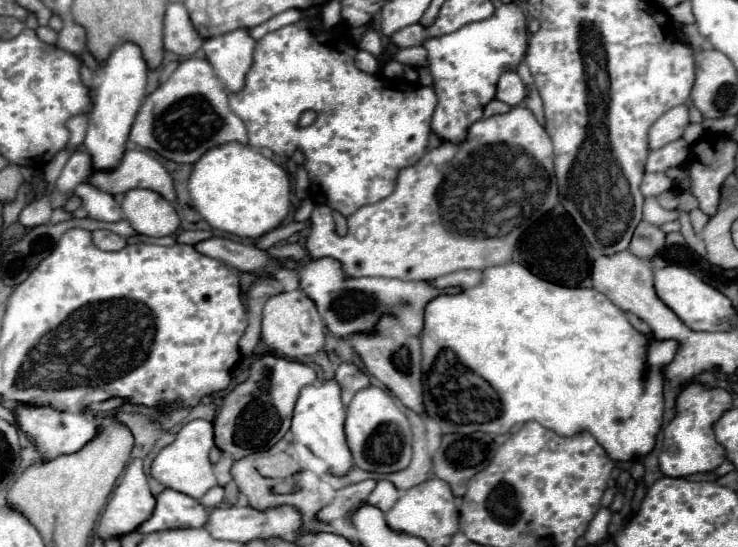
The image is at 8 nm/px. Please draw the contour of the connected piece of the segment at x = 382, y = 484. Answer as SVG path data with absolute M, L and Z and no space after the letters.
M378 481L376 489L368 497L368 503L376 505L382 511L388 511L398 501L398 495L400 495L400 491L394 487L394 483L390 483L390 481Z

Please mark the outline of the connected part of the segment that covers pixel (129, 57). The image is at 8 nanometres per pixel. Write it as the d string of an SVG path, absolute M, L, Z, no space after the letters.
M124 41L104 61L100 83L96 89L94 109L92 109L90 121L88 121L88 133L84 139L84 147L92 155L92 163L96 169L114 169L120 163L120 159L126 151L130 127L132 127L134 117L144 99L146 79L148 79L148 65L136 43Z

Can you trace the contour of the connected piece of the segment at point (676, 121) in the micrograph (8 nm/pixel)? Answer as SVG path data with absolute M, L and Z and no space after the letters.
M678 105L664 113L652 127L650 127L650 149L660 149L676 139L682 137L686 125L690 123L688 119L688 107Z

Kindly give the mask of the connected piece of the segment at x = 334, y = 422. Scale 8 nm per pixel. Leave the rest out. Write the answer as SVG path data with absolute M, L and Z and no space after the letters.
M336 379L316 381L314 385L304 387L298 395L292 415L290 431L294 433L294 439L298 443L304 443L316 457L324 459L328 471L334 475L344 475L352 467L352 453L348 451L344 439L344 417L346 417L346 407L342 405L340 385L336 383Z

